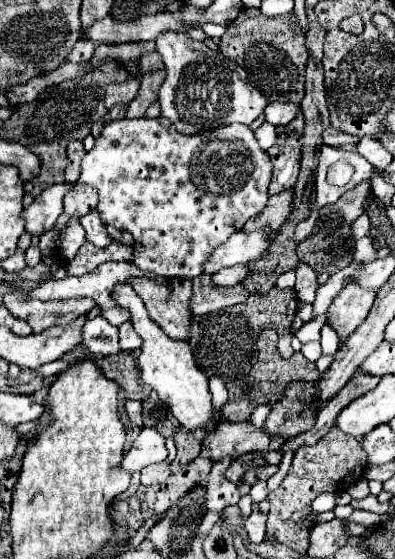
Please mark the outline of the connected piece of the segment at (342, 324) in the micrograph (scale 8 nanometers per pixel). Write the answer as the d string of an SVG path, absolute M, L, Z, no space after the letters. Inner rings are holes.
M356 284L344 286L326 312L326 324L332 326L338 338L348 338L368 316L376 290L364 290Z

